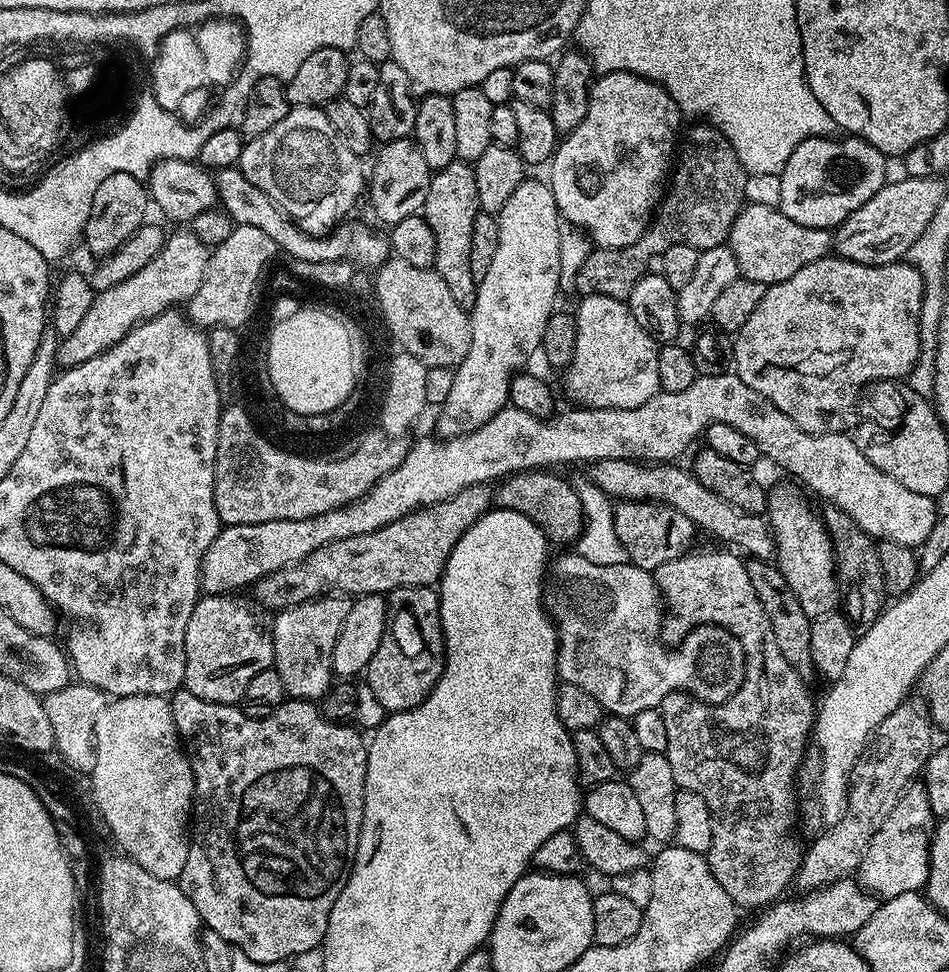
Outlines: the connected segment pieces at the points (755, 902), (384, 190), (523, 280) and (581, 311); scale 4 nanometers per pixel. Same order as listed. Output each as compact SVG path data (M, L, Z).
M712 547L716 548L704 548L701 552L689 550L656 568L656 585L666 609L662 636L669 645L675 646L700 624L726 629L742 642L746 662L744 681L725 704L704 704L690 698L687 692L671 692L662 705L668 743L666 755L670 770L674 770L677 789L706 798L706 806L710 806L712 845L706 859L714 878L718 878L718 886L722 886L741 909L760 910L781 899L787 893L784 891L793 887L800 869L802 848L792 837L798 797L796 783L806 759L804 751L810 748L818 708L814 700L812 704L809 685L796 673L794 666L782 658L782 650L778 650L770 618L766 610L762 610L754 582L750 582L747 563L743 559L740 561L741 557L727 547Z
M415 139L380 144L375 156L372 168L370 164L370 181L366 192L372 198L372 208L377 218L385 226L391 226L402 222L402 218L417 215L426 202L426 190L430 190L433 171L430 166L426 166L426 158L422 158L422 150L418 150Z
M525 180L518 186L518 190L514 190L514 194L510 194L510 199L507 200L506 206L502 206L502 210L498 213L498 251L494 253L494 258L490 262L490 268L486 273L486 278L477 283L476 286L476 301L470 309L472 317L472 337L470 338L470 351L466 353L466 358L462 363L454 369L454 383L451 386L450 394L446 398L446 402L439 405L436 416L436 428L441 437L451 438L461 436L462 434L470 434L474 430L478 430L486 422L490 422L490 418L494 418L494 414L498 414L509 403L508 391L511 388L511 380L515 373L521 371L525 367L524 359L531 354L532 351L537 351L542 342L542 334L546 334L546 322L550 322L554 309L557 307L556 295L562 291L560 282L560 259L558 258L558 230L562 223L560 215L560 207L554 202L554 194L552 193L551 183L540 180Z
M586 296L574 308L578 342L574 358L563 369L564 388L577 405L586 408L633 408L650 402L661 391L658 378L660 348L630 314L627 303L609 296Z

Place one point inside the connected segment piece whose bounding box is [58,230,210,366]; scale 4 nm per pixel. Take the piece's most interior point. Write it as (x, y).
(173, 276)

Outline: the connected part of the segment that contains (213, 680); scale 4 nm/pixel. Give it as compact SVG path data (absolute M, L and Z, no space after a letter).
M201 595L190 614L190 622L186 622L186 674L183 687L211 704L236 704L242 698L250 678L273 667L269 625L263 624L259 616L261 613L240 596Z

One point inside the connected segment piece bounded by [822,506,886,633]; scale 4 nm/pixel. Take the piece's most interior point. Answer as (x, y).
(859, 573)

